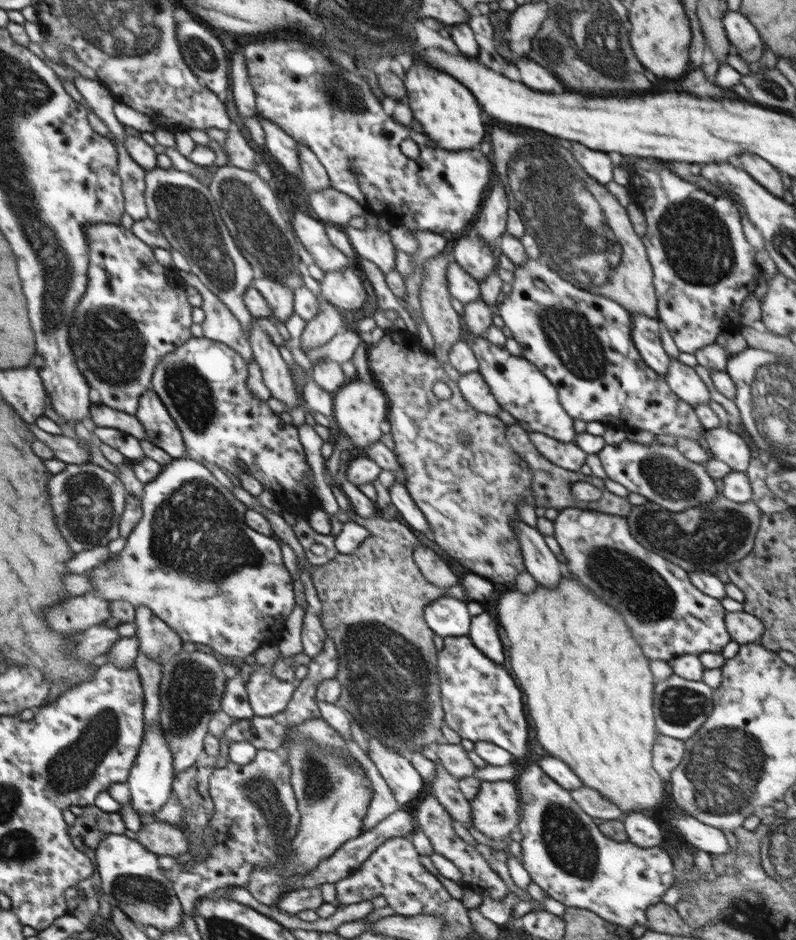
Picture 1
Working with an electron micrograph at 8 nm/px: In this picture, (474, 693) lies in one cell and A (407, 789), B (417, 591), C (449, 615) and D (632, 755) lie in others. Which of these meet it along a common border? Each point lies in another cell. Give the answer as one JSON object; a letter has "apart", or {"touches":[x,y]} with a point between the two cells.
{"A":"apart","B":{"touches":[439,686]},"C":{"touches":[455,636]},"D":{"touches":[511,674]}}

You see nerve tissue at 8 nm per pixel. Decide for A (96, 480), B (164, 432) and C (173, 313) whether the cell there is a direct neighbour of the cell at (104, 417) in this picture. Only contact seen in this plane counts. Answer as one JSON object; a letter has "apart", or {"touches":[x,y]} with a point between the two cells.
{"A":"apart","B":{"touches":[141,425]},"C":{"touches":[116,409]}}

